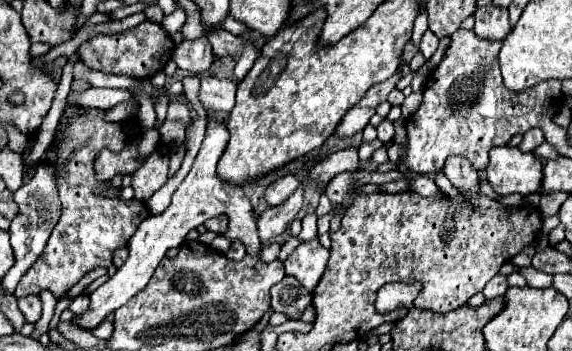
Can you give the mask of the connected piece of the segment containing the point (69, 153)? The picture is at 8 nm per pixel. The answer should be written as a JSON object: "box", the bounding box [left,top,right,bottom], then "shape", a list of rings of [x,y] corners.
{"box":[16,105,150,299],"shape":[[[82,105],[64,107],[62,123],[56,129],[54,151],[58,153],[58,161],[54,161],[56,169],[56,185],[62,201],[62,217],[54,227],[54,233],[48,239],[48,245],[40,259],[24,273],[16,287],[16,297],[24,297],[30,293],[40,293],[42,289],[50,289],[58,299],[70,291],[86,273],[112,265],[112,255],[116,249],[126,247],[132,233],[136,233],[138,225],[150,217],[148,207],[142,201],[118,199],[96,195],[98,189],[114,189],[110,181],[98,183],[94,171],[94,159],[102,149],[122,151],[128,145],[128,135],[132,127],[138,127],[134,117],[126,121],[110,123],[106,121],[108,109],[94,109]]]}

